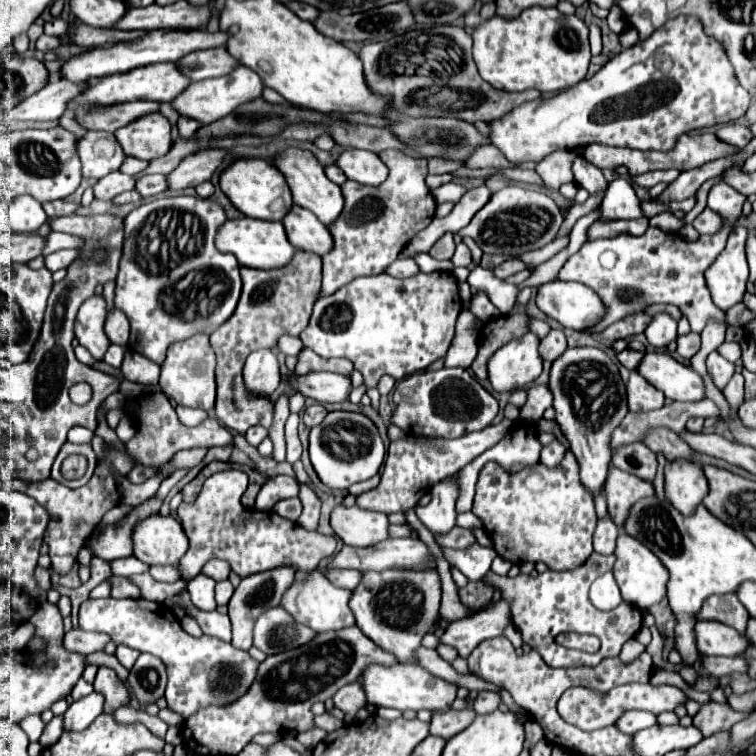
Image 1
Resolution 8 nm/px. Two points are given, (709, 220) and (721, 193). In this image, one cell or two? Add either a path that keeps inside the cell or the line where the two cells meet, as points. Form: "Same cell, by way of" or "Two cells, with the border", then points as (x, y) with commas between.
Two cells, with the border (706, 208), (712, 209), (712, 211), (715, 211), (716, 213), (720, 213), (725, 218), (725, 221), (728, 224)

